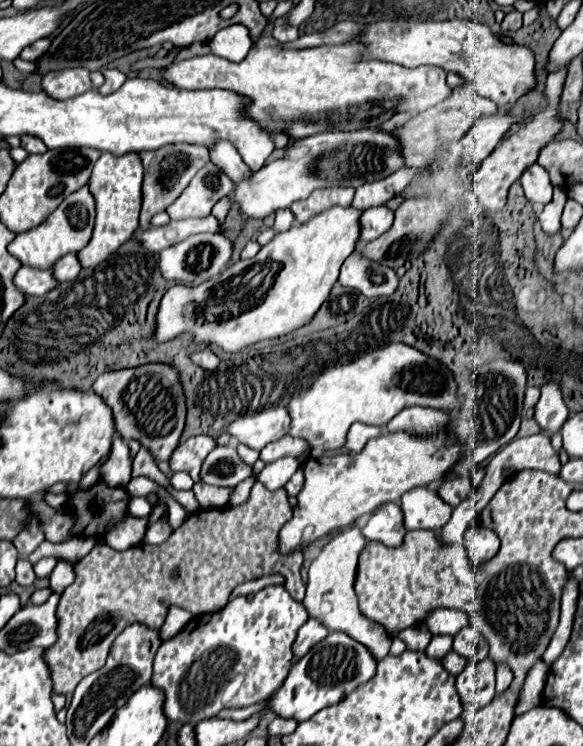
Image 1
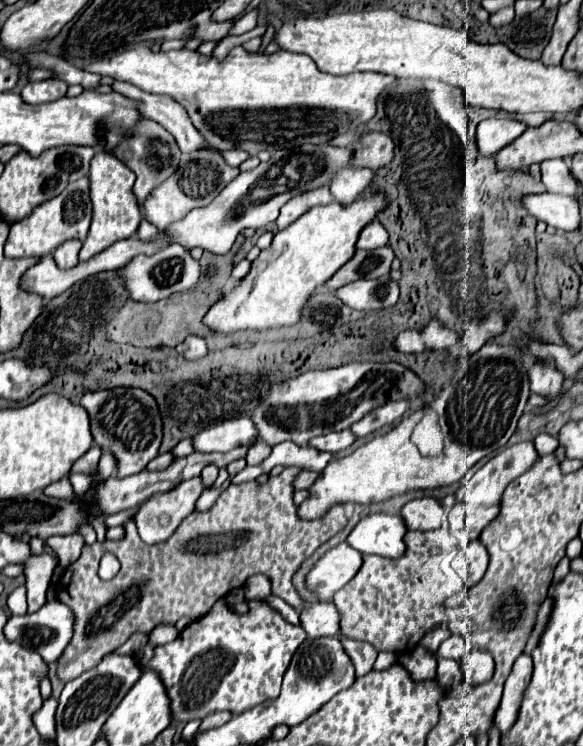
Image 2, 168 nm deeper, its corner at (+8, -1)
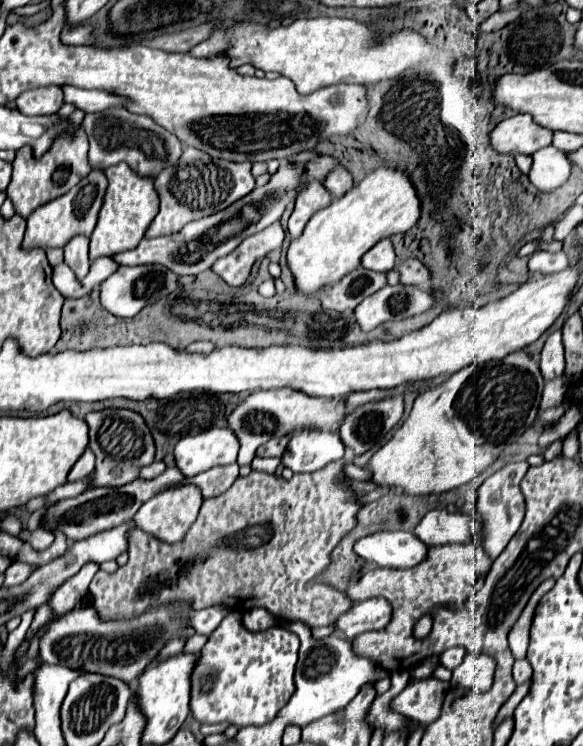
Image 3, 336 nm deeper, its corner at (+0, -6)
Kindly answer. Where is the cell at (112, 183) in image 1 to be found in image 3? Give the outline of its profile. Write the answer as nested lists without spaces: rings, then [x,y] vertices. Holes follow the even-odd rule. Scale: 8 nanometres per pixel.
[[[120,163],[116,167],[108,167],[108,189],[104,195],[104,203],[100,209],[98,225],[90,237],[90,261],[96,261],[102,255],[116,255],[128,249],[134,249],[142,237],[144,231],[150,227],[152,219],[158,213],[158,195],[154,191],[154,181],[146,177],[138,177],[128,165]]]

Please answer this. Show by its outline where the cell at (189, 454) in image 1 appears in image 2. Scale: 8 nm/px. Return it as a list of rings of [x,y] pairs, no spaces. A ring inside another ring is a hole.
[[[166,452],[166,454],[158,454],[150,464],[148,464],[148,468],[146,470],[164,470],[168,464],[172,464],[172,454],[170,452]]]

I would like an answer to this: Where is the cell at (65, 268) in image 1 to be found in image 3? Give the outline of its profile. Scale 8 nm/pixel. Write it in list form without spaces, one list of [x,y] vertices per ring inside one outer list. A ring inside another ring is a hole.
[[[76,235],[64,247],[64,261],[74,271],[76,279],[80,279],[80,277],[84,277],[88,273],[88,267],[90,267],[88,243],[90,243],[90,239],[86,235]]]

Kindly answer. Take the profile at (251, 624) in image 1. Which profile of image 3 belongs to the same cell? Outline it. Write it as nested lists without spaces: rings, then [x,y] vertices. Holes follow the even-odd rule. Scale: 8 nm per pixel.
[[[230,613],[208,637],[208,643],[200,651],[200,661],[196,661],[196,669],[192,669],[190,711],[194,719],[198,723],[226,721],[238,727],[270,723],[294,693],[294,665],[298,661],[298,647],[300,639],[292,631],[284,627],[270,627],[266,631],[252,633],[242,625],[238,613]]]

